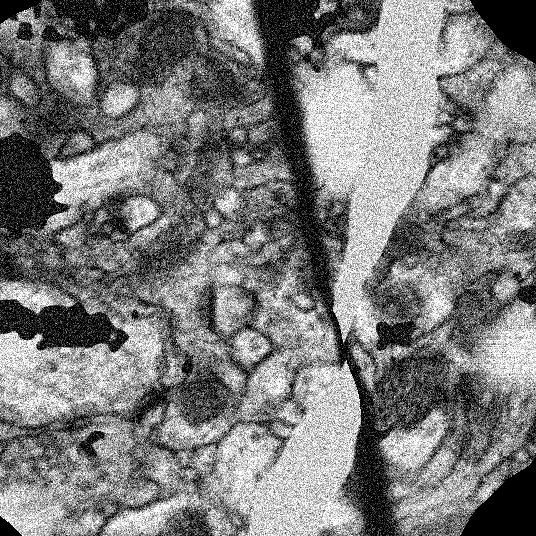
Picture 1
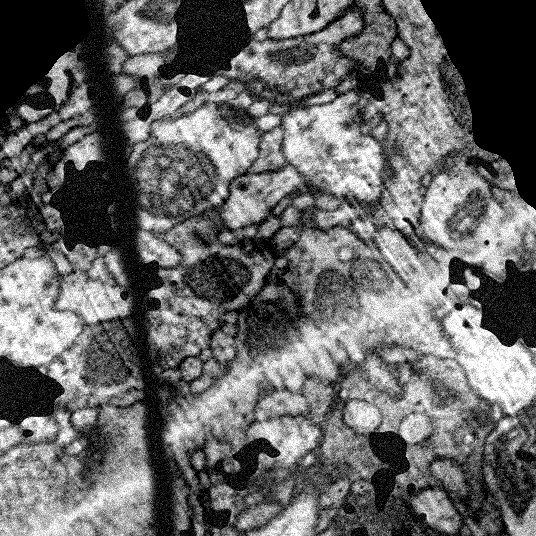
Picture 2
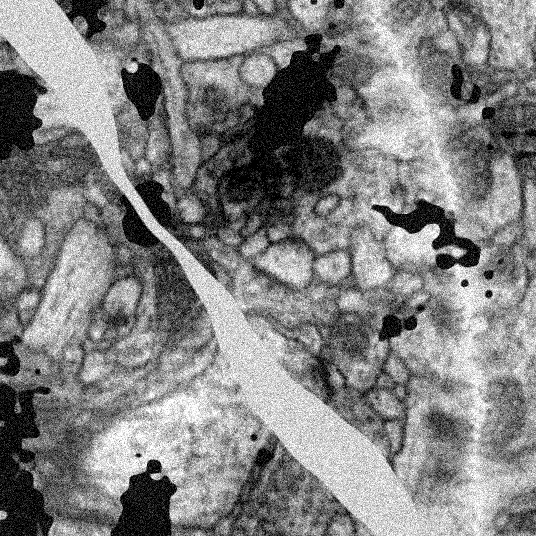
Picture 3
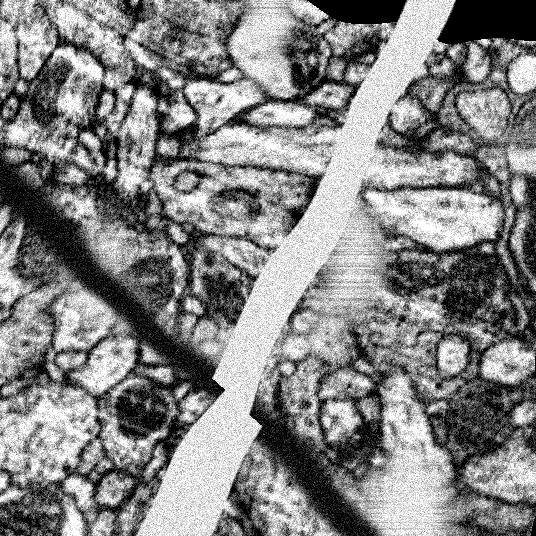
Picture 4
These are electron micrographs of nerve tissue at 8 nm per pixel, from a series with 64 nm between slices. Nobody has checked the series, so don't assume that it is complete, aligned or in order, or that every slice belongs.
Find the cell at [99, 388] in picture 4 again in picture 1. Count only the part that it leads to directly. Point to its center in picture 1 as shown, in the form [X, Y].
[268, 380]

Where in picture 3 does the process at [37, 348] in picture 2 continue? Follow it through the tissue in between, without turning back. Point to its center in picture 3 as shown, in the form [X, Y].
[430, 345]

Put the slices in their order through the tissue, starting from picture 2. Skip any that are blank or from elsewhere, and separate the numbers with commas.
2, 4, 1, 3

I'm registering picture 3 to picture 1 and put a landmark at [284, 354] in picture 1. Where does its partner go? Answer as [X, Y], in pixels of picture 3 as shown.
[360, 247]

